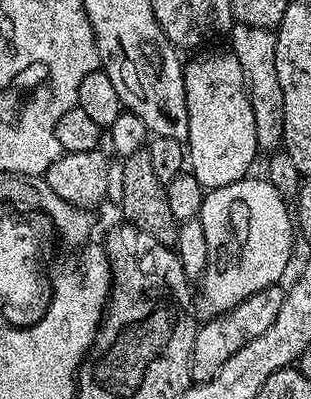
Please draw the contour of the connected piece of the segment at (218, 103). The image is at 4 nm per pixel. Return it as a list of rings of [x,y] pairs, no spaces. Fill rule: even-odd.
[[[229,50],[206,52],[194,55],[197,57],[189,62],[187,60],[183,69],[185,102],[189,117],[189,132],[185,146],[191,174],[201,182],[204,189],[210,190],[244,179],[250,173],[248,170],[256,154],[259,154],[259,147],[256,142],[256,122],[253,119],[251,100],[245,93],[244,75],[240,63]],[[237,99],[239,99],[239,111],[232,112],[228,100]]]

